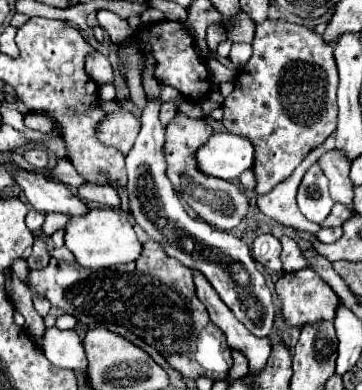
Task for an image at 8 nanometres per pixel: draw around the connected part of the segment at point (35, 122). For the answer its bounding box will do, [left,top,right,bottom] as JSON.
[24,113,52,133]

